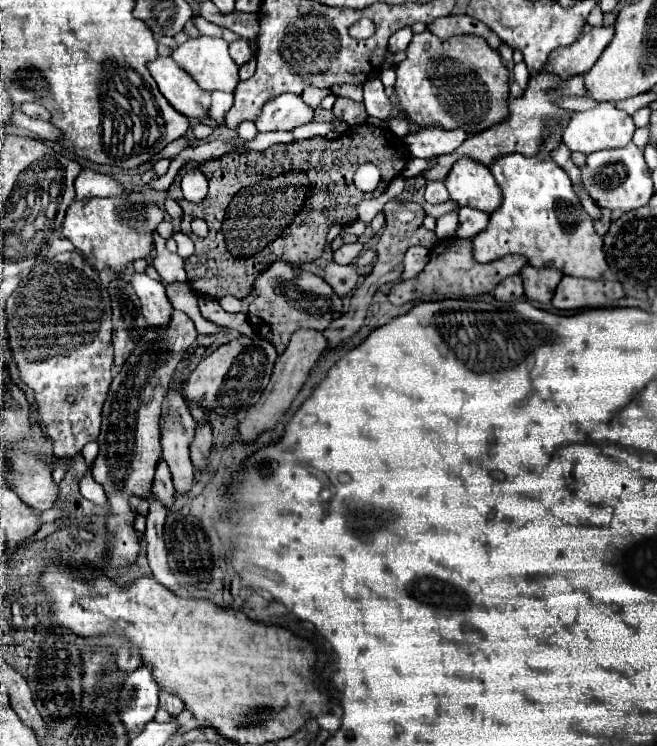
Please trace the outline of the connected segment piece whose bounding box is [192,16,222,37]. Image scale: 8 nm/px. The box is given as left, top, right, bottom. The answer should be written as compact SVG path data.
M199 16L192 18L192 21L201 34L222 37L221 28L214 23L207 21L203 17Z

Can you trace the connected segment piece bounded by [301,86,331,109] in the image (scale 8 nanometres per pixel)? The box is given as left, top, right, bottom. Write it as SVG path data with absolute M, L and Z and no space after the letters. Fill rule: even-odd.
M308 86L301 94L301 98L307 105L315 109L320 105L322 98L326 97L330 93L329 89L320 89L315 86Z

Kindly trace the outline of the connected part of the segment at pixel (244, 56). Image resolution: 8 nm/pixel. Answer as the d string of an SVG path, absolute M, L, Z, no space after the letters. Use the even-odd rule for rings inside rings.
M244 38L234 40L234 42L230 44L230 56L232 56L232 60L234 60L238 66L246 64L246 62L252 58L250 42L248 42L248 40L244 40Z

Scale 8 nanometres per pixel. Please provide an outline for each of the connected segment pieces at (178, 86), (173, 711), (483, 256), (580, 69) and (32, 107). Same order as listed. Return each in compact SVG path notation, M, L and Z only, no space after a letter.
M158 56L148 64L162 96L190 120L206 118L210 108L210 92L202 90L196 80L184 72L170 56Z
M160 692L160 708L164 708L170 716L178 716L184 710L184 702L178 696L172 696L168 692Z
M504 154L488 166L502 190L502 204L490 214L486 230L472 238L474 258L492 262L506 254L522 254L532 266L560 268L578 278L600 278L608 268L602 252L602 238L594 232L592 218L578 202L568 174L554 162L528 158L524 154Z
M598 26L590 28L582 34L572 46L552 50L546 70L556 70L560 78L568 78L568 74L586 74L594 62L600 58L604 48L614 38L614 26Z
M26 102L26 104L20 106L20 110L22 110L26 116L36 118L36 120L48 120L48 122L50 122L50 118L52 118L52 114L50 114L42 104L36 104L36 102Z

